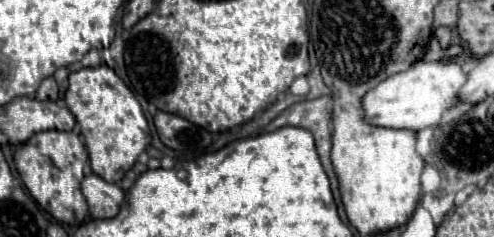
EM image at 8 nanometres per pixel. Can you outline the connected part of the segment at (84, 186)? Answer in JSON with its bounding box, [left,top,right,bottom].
[81,173,125,219]

